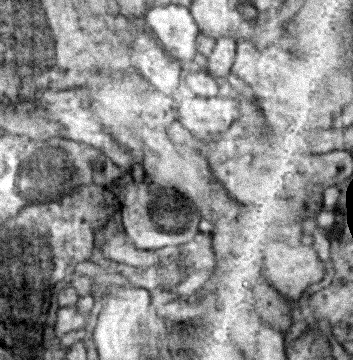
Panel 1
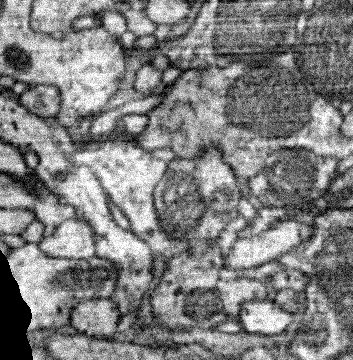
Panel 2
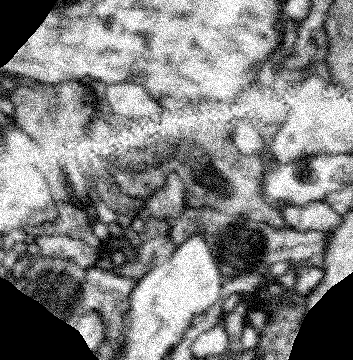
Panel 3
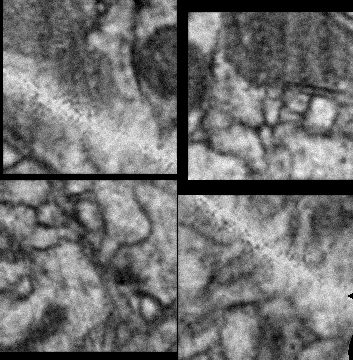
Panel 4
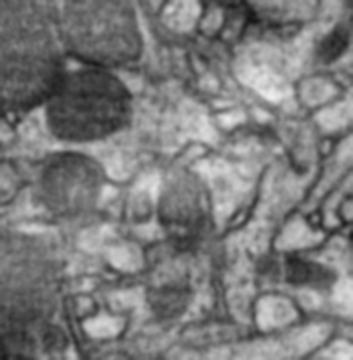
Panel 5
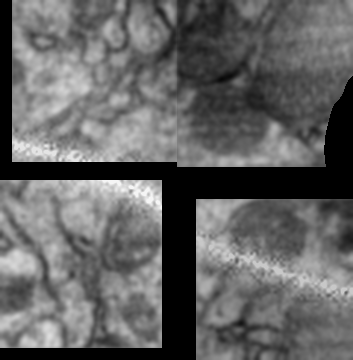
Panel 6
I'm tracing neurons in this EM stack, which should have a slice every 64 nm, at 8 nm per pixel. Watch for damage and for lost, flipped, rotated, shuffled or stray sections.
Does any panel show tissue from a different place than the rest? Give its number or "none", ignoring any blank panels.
3

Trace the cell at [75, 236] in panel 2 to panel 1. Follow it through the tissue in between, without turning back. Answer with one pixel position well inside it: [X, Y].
[293, 270]

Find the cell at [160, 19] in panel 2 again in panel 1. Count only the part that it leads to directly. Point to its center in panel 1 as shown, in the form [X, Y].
[173, 26]

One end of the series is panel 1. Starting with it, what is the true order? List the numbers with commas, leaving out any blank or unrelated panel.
1, 4, 6, 5, 2

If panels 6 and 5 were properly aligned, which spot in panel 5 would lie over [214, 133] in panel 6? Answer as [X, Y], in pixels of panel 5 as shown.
[102, 118]

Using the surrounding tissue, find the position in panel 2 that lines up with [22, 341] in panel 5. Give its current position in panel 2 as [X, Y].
[348, 332]

